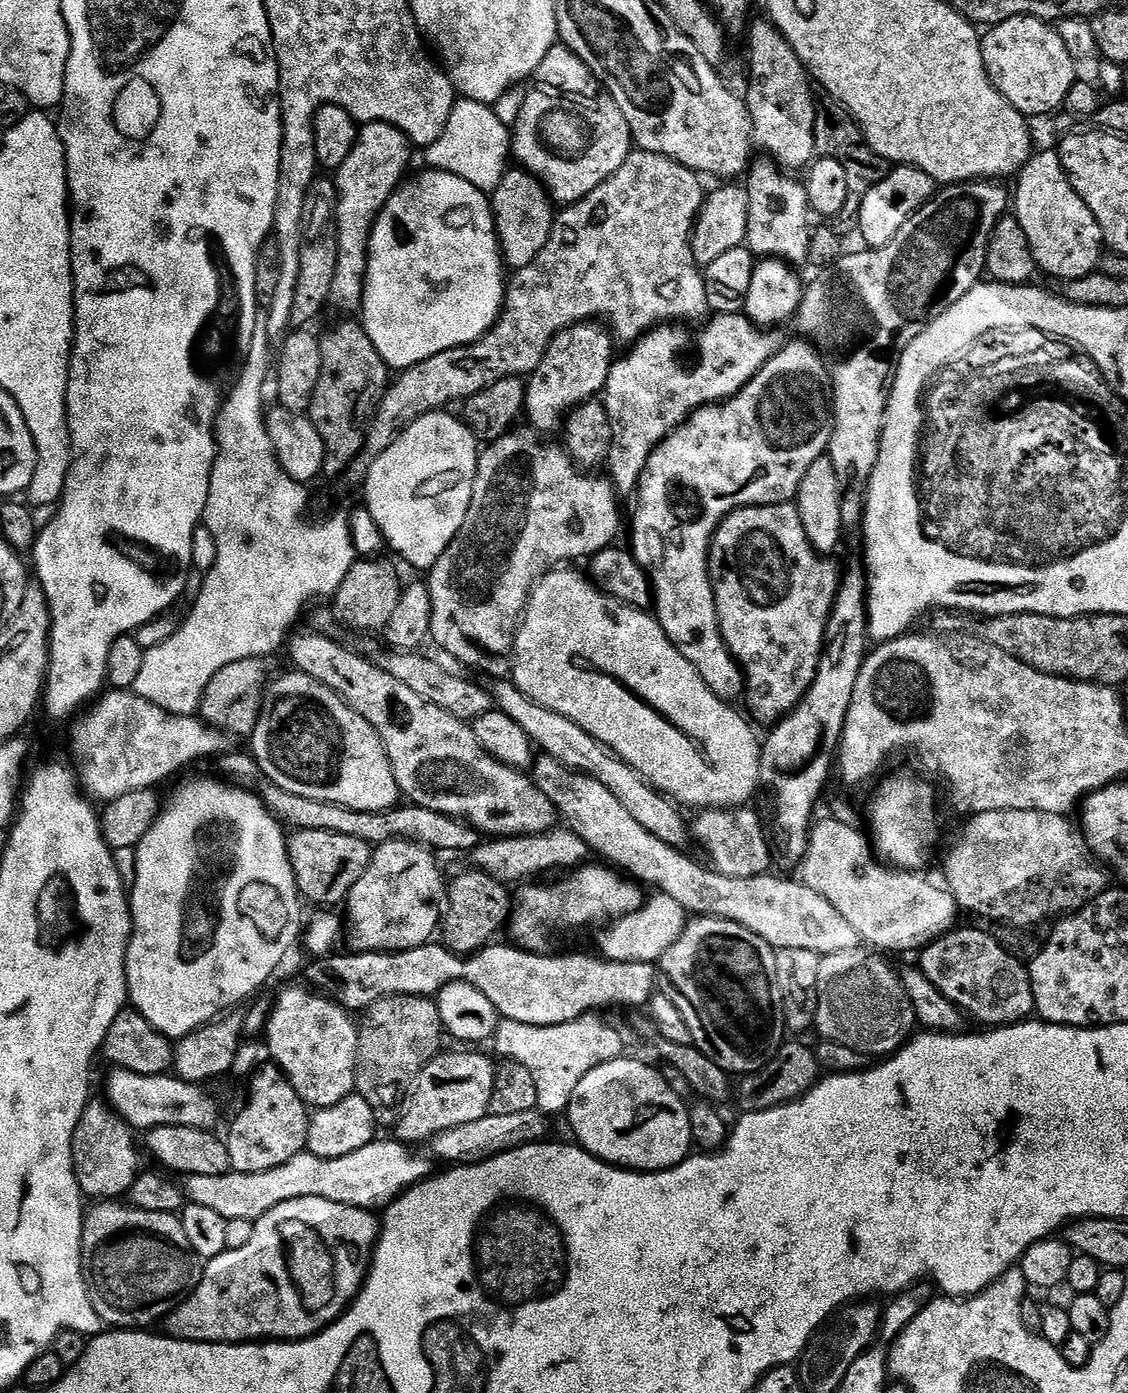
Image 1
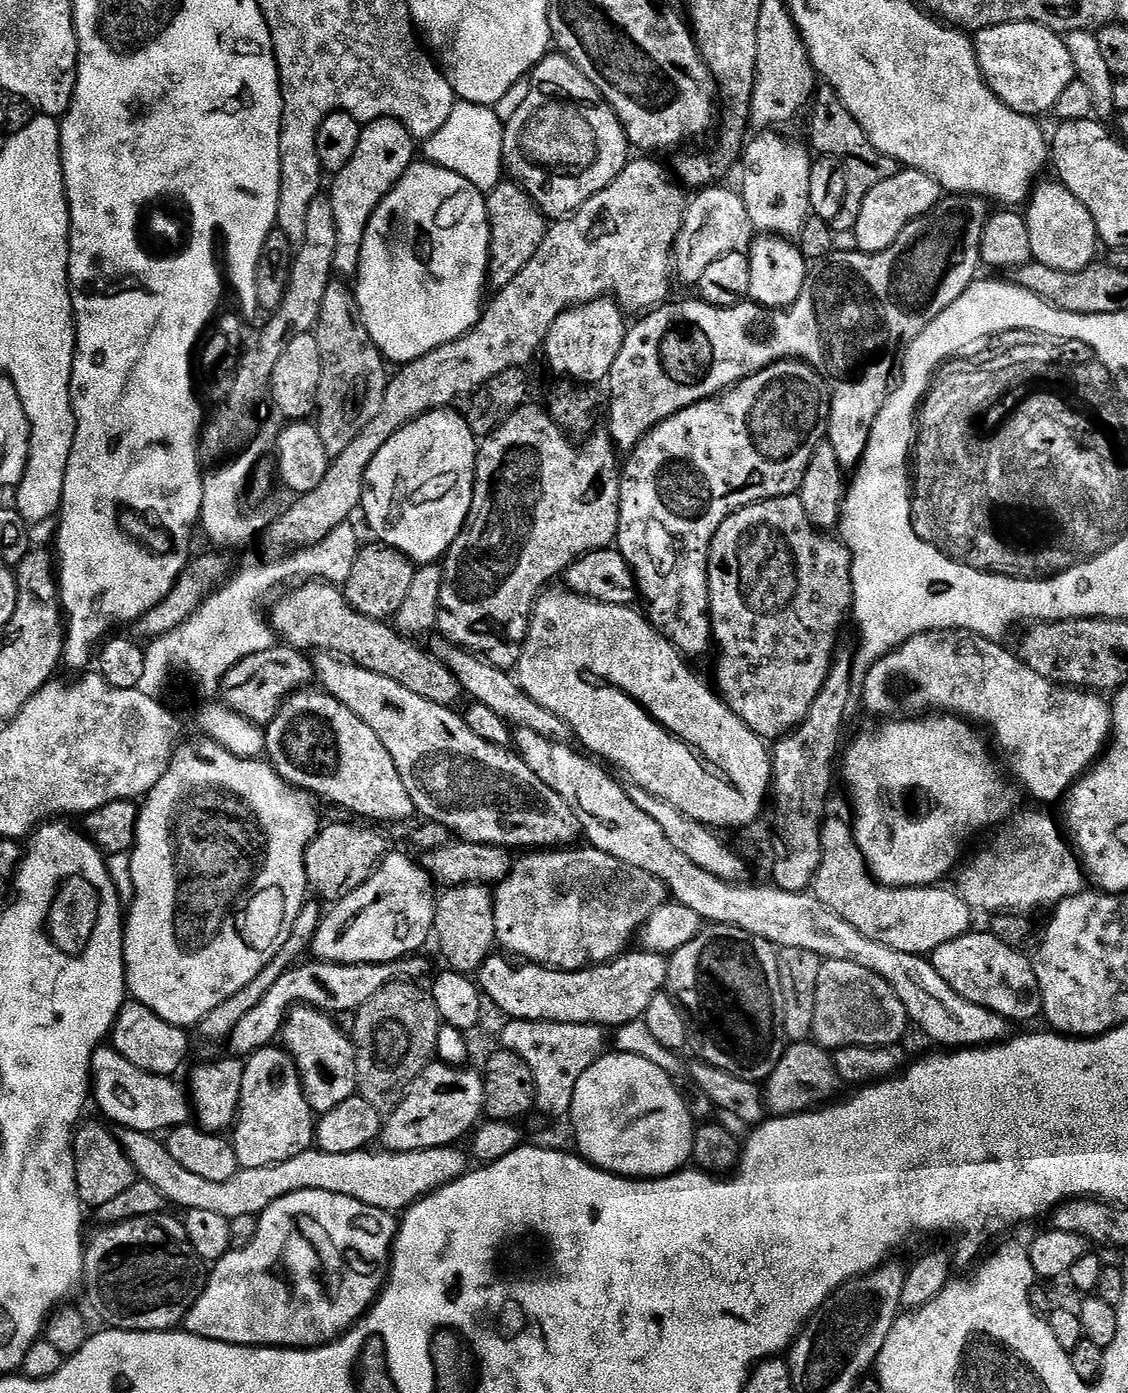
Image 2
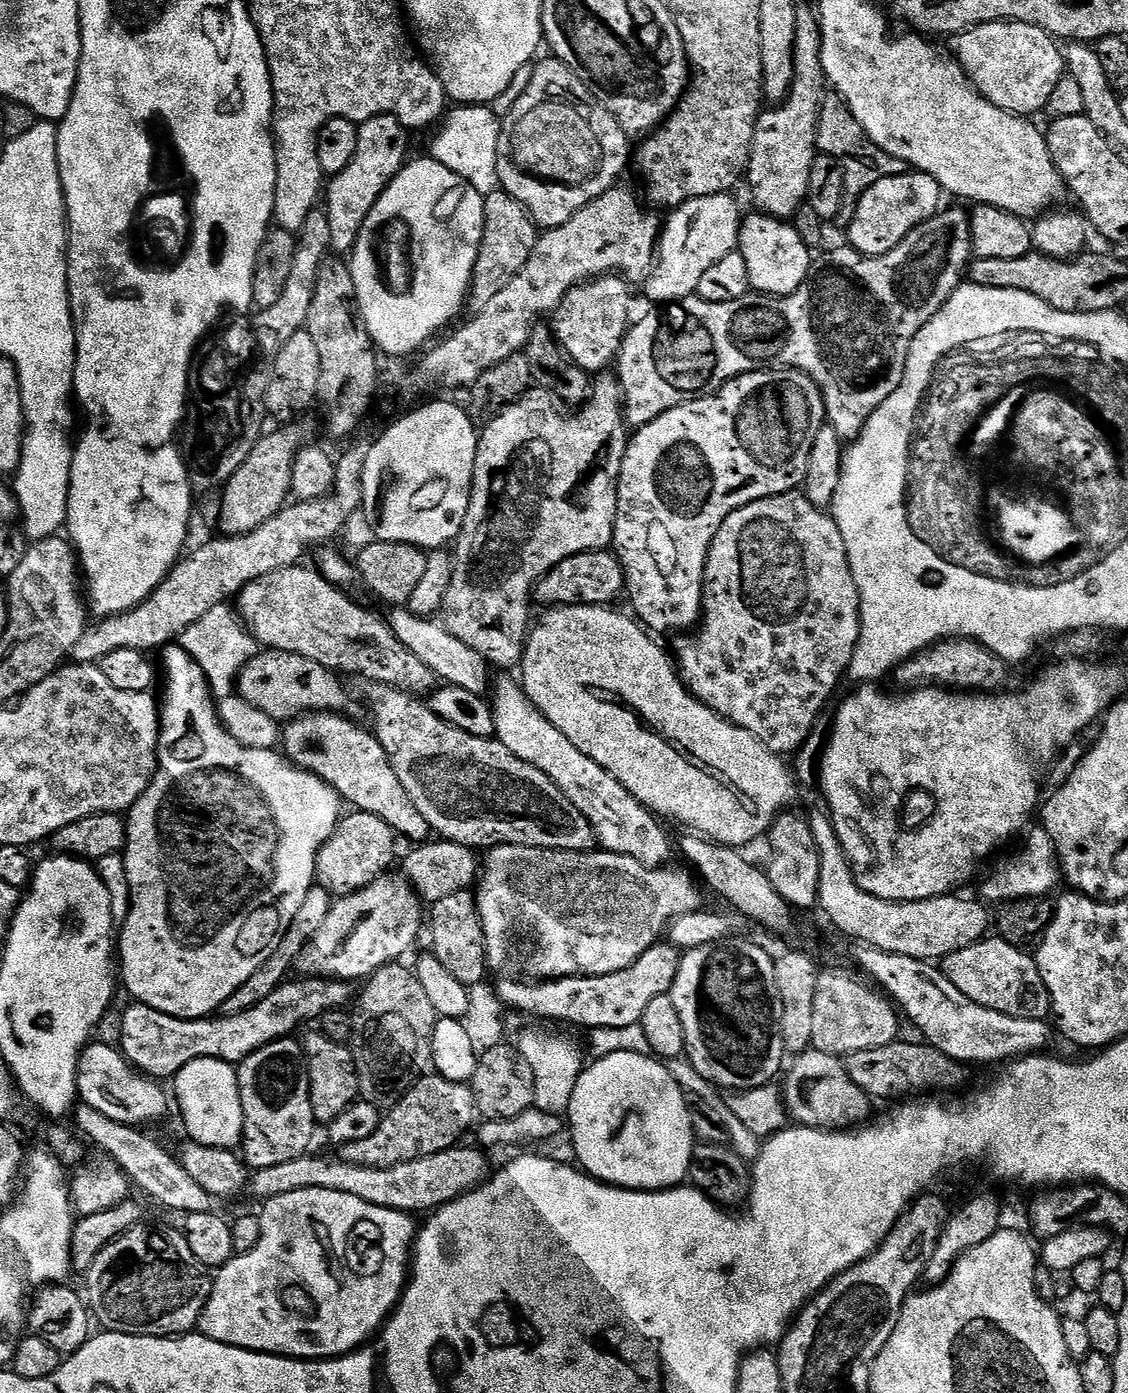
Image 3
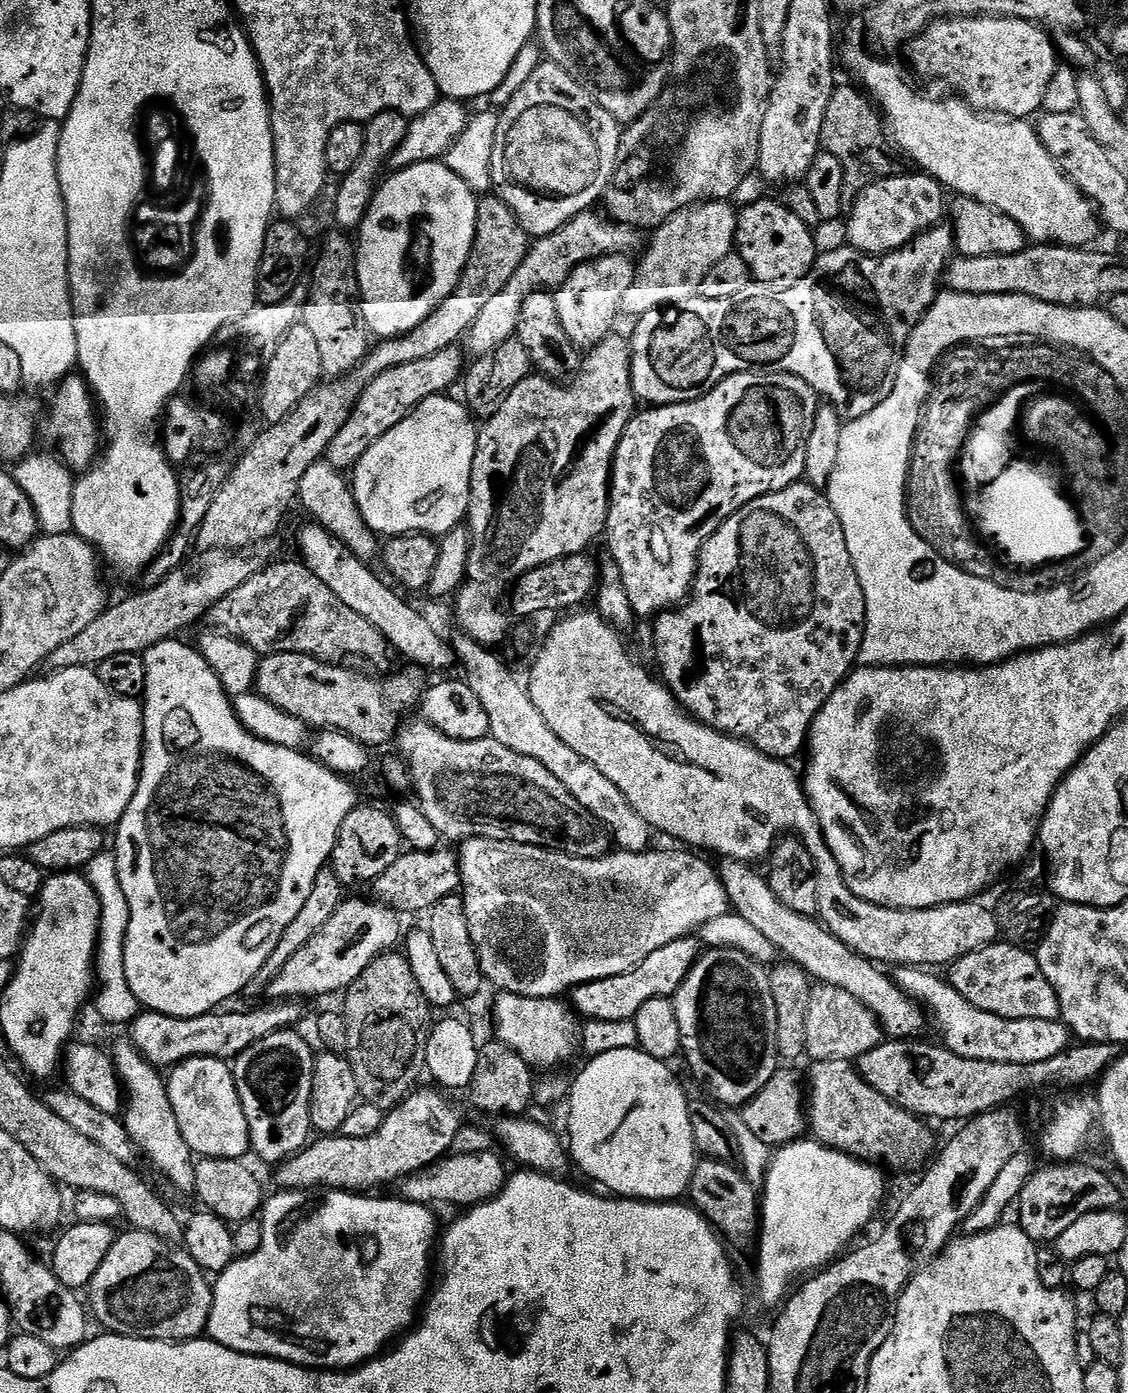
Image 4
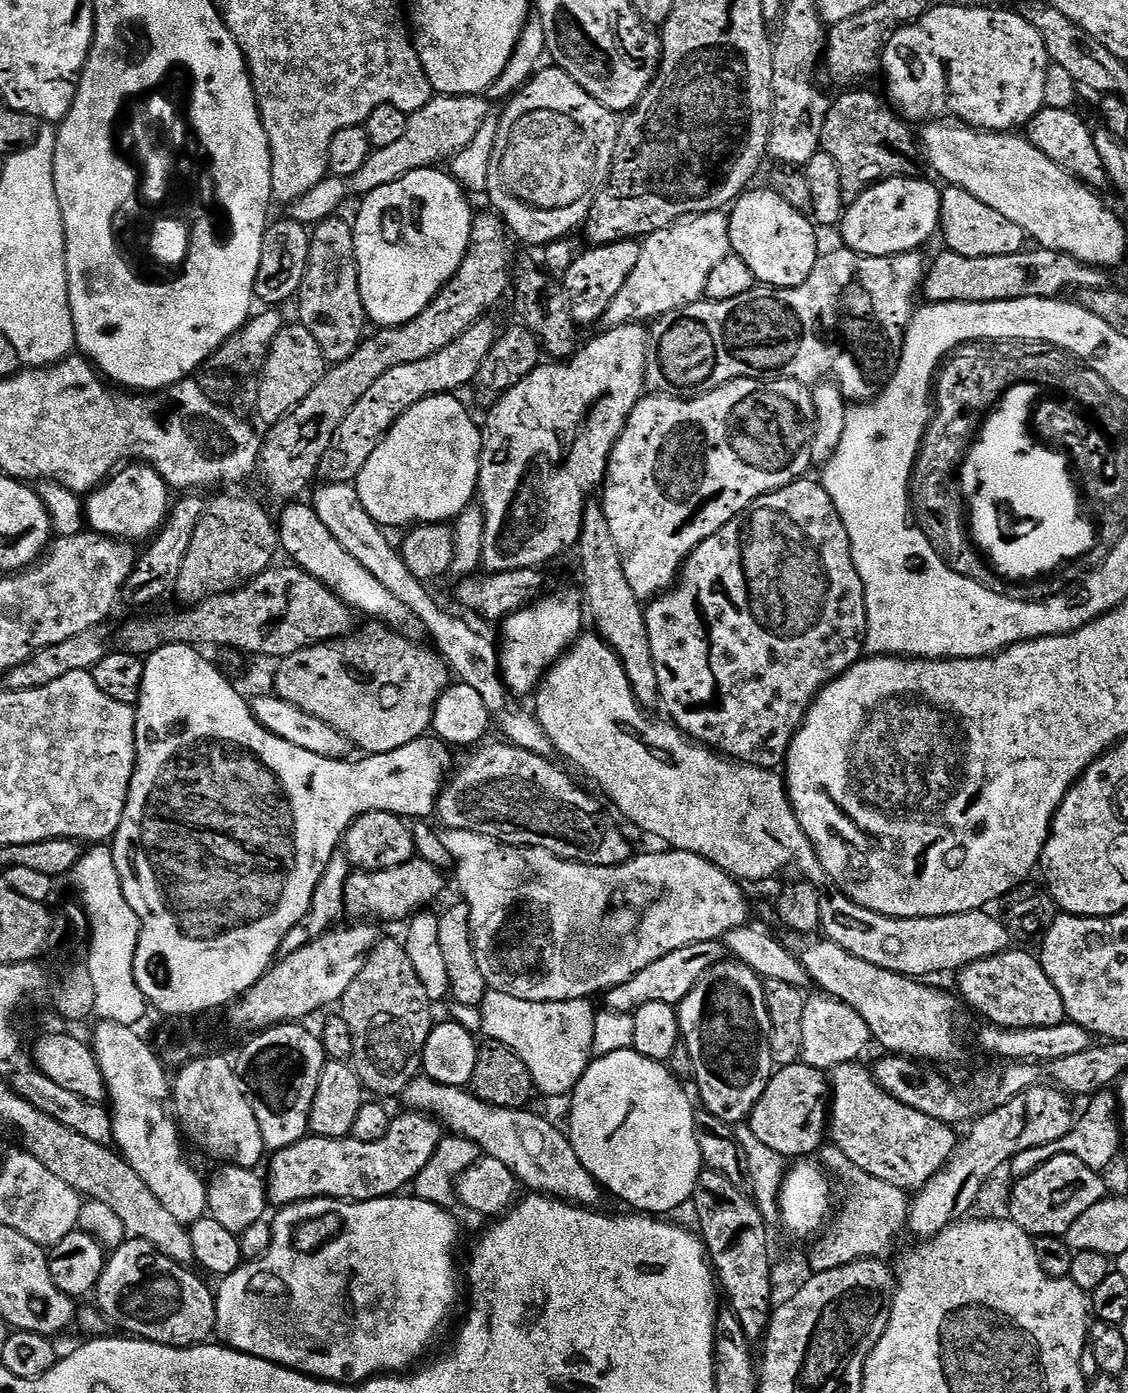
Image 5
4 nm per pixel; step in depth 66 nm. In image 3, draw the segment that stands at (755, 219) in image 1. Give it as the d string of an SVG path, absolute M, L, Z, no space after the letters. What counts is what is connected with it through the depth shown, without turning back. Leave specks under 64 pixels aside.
M797 7L798 22L794 25L794 82L788 97L781 104L761 111L756 129L752 153L746 173L746 184L752 191L752 200L765 216L777 216L779 220L795 217L797 210L808 199L810 170L818 155L816 131L822 102L830 85L824 73L822 34L815 11Z

